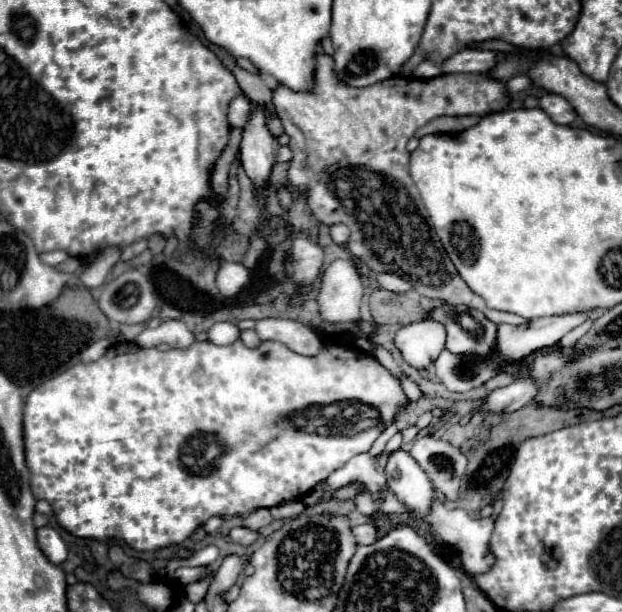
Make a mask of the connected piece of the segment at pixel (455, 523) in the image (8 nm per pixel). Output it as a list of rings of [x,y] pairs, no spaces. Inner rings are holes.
[[[434,498],[430,512],[424,516],[424,522],[430,524],[430,528],[434,530],[434,534],[444,540],[446,544],[454,546],[460,552],[460,560],[464,570],[470,576],[476,576],[480,572],[486,572],[492,566],[492,554],[488,552],[488,540],[490,534],[494,530],[494,520],[492,518],[480,518],[480,520],[472,520],[464,510],[460,508],[446,508],[444,506],[444,498]]]

